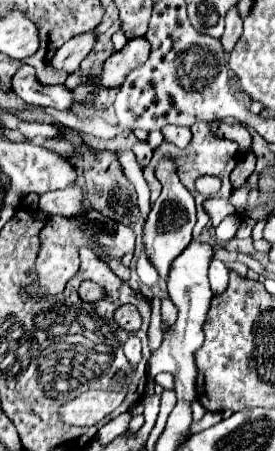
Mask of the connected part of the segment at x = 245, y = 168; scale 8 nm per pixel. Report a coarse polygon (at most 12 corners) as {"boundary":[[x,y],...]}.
{"boundary":[[252,152],[239,160],[230,182],[239,188],[246,182],[256,164]]}

